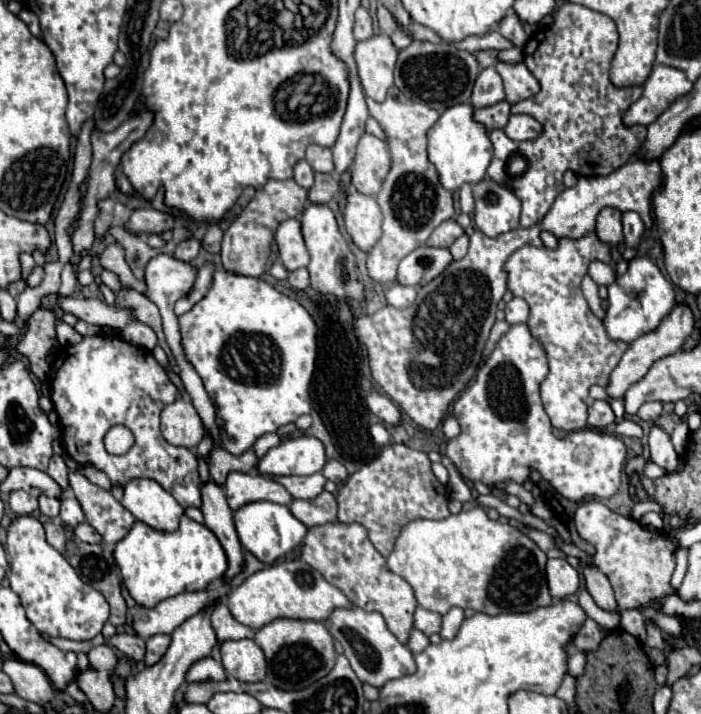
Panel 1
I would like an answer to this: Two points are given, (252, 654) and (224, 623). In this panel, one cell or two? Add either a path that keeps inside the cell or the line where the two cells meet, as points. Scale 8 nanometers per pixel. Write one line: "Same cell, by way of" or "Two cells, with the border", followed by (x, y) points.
Two cells, with the border (219, 643), (225, 642), (226, 640), (241, 640), (244, 638), (254, 639)

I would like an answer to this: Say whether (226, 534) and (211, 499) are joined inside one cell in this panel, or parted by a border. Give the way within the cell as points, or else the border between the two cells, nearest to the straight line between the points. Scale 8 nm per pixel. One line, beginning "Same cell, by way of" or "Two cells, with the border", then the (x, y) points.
Same cell, by way of (218, 515)

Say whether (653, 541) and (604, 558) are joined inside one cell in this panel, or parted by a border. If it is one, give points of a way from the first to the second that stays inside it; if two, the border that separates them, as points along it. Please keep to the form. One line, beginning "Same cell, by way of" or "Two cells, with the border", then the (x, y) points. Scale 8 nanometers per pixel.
Same cell, by way of (619, 555)

